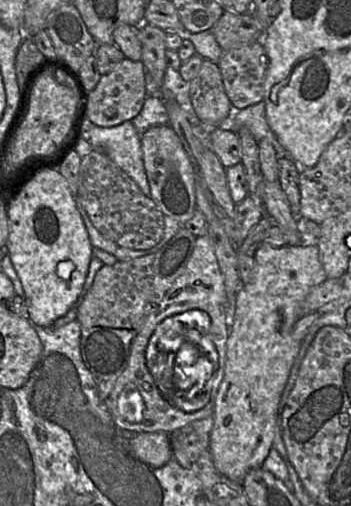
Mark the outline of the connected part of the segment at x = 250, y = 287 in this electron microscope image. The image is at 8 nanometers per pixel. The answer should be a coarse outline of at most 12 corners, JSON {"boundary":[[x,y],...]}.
{"boundary":[[315,241],[261,243],[236,294],[210,450],[239,483],[272,447],[327,279]]}

